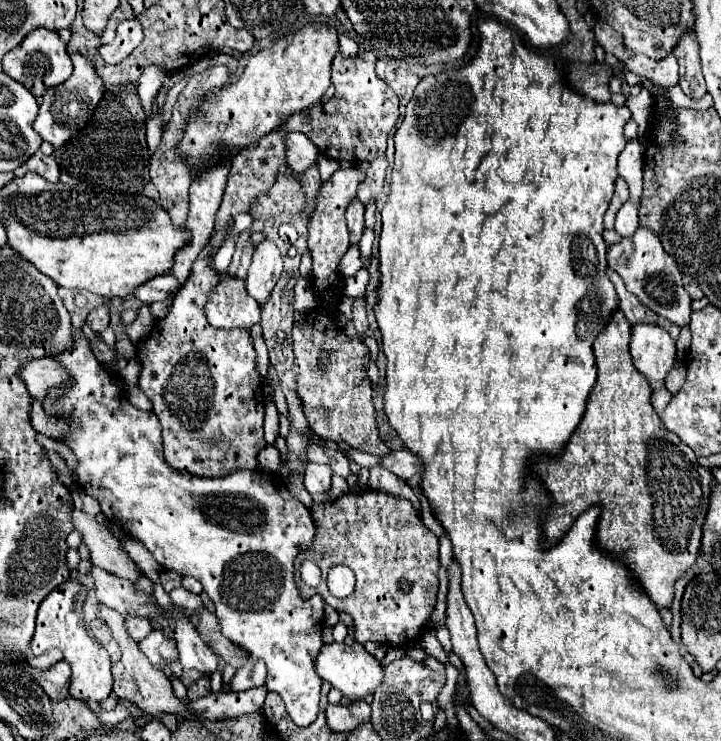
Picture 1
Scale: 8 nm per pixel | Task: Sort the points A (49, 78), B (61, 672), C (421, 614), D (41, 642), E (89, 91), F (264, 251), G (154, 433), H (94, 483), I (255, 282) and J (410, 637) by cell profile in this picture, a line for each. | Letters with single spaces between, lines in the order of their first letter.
A
B
C J
D
E
F I
G H

